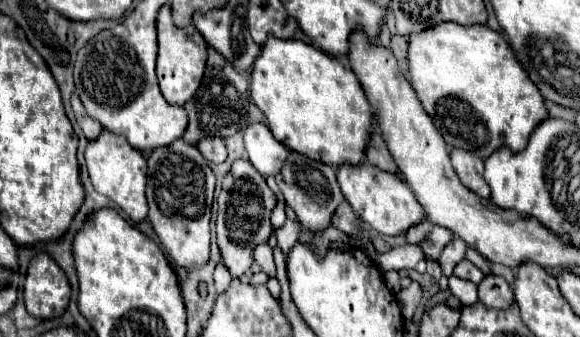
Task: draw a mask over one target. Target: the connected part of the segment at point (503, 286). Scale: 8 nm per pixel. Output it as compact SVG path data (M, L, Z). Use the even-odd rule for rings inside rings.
M486 276L478 284L478 300L490 308L506 310L514 302L514 292L510 284L500 276Z

